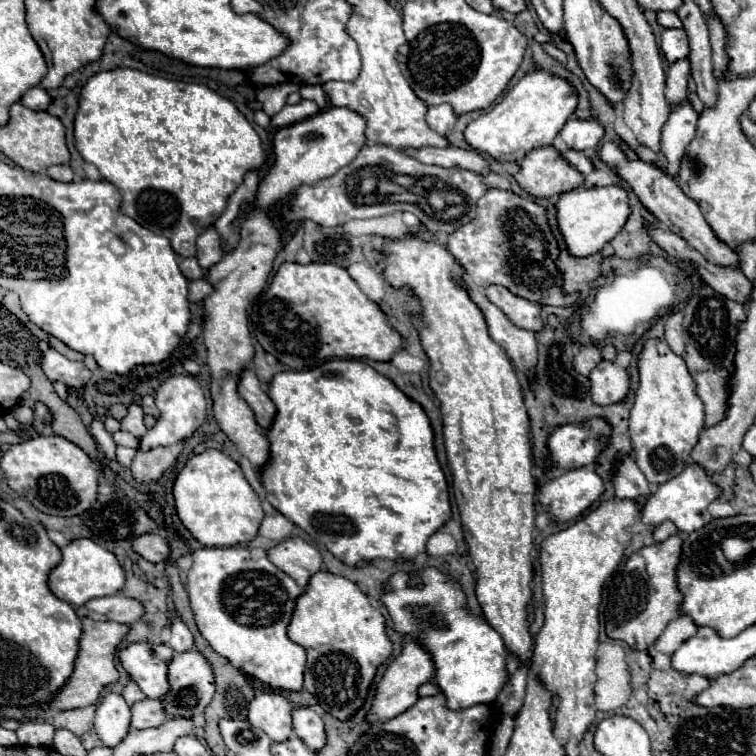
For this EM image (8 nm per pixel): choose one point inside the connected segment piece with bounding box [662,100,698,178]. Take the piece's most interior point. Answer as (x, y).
(681, 127)

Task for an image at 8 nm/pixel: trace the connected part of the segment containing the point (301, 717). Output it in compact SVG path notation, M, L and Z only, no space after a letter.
M298 706L292 710L292 728L294 734L314 752L324 746L324 722L321 715L316 714L310 706Z

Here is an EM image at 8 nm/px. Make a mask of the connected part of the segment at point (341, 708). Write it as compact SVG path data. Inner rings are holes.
M320 570L310 576L306 590L296 598L294 612L288 624L288 638L304 646L308 660L304 672L304 688L318 700L318 704L332 716L346 720L350 718L366 700L370 692L376 668L392 654L392 642L384 632L384 616L376 610L368 596L348 578Z

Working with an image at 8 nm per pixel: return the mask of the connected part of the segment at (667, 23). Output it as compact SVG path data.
M656 12L656 22L662 26L662 28L684 28L680 16L676 12Z

